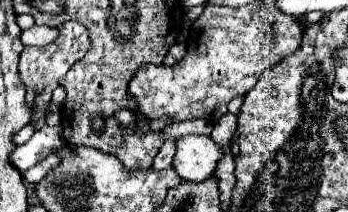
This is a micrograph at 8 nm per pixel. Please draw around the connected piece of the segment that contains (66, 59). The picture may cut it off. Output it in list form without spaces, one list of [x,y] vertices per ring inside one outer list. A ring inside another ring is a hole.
[[[72,20],[70,22],[64,22],[56,30],[58,30],[58,36],[56,36],[56,40],[52,44],[44,46],[44,48],[26,46],[22,50],[22,54],[20,54],[20,66],[18,66],[18,70],[20,78],[22,78],[22,82],[26,86],[26,104],[32,110],[30,126],[34,126],[44,114],[48,114],[52,90],[66,76],[66,72],[72,66],[72,62],[82,59],[91,46],[89,32],[86,32],[84,26],[80,26],[78,22],[72,22]]]

